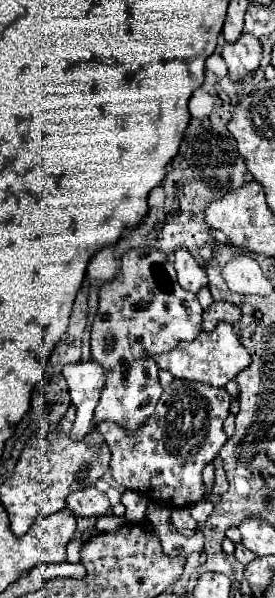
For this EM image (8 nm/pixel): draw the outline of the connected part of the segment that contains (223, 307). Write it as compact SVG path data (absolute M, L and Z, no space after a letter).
M213 301L209 305L209 309L203 311L203 329L205 331L213 331L213 327L219 321L227 321L227 323L237 323L241 319L241 309L233 303L227 301Z

